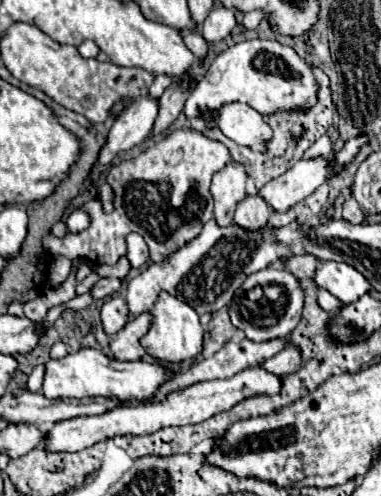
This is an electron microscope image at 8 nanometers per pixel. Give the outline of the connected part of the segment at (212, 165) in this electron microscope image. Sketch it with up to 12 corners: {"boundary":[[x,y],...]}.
{"boundary":[[173,130],[111,166],[113,212],[41,244],[113,266],[139,232],[159,262],[213,218],[229,150]]}

